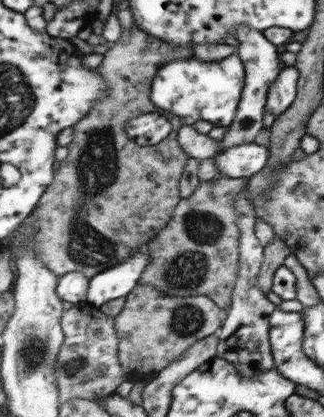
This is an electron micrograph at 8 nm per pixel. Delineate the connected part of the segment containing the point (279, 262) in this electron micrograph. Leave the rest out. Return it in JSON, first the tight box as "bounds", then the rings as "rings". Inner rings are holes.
{"bounds":[256,237,293,295],"rings":[[[278,237],[271,243],[266,244],[263,249],[263,263],[259,270],[256,284],[267,295],[271,290],[275,272],[284,266],[284,259],[293,253],[293,250]]]}

